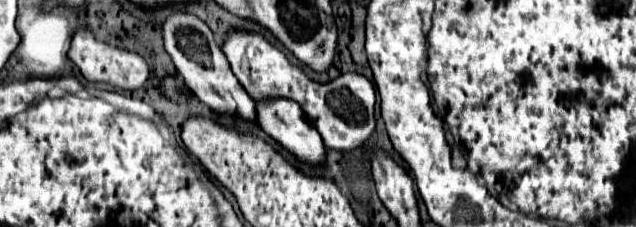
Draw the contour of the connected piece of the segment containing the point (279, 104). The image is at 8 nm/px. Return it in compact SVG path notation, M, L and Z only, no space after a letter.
M262 100L262 102L256 102L256 120L268 136L272 136L284 148L294 152L300 160L310 162L310 164L320 164L324 160L322 138L320 138L318 130L314 128L314 124L310 122L310 118L306 118L306 114L302 112L298 102L294 102L294 100Z

